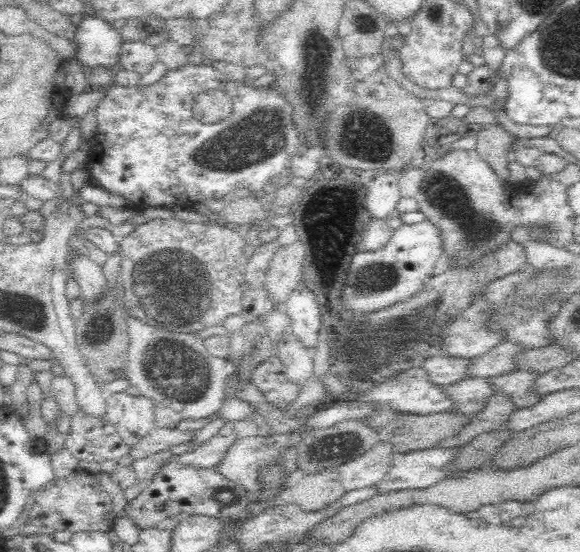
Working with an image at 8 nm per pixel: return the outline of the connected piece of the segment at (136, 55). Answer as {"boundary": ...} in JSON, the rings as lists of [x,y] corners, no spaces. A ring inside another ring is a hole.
{"boundary":[[[122,40],[117,68],[144,75],[157,61],[154,45],[140,40]]]}

